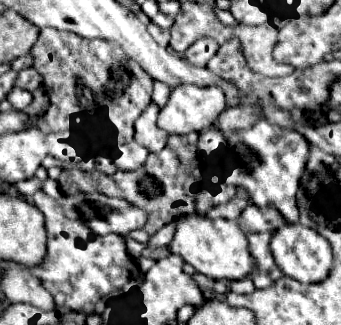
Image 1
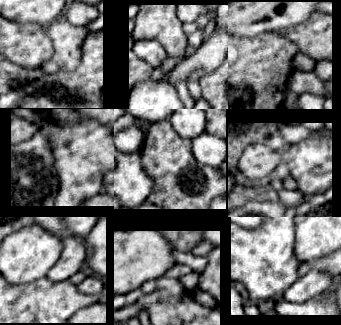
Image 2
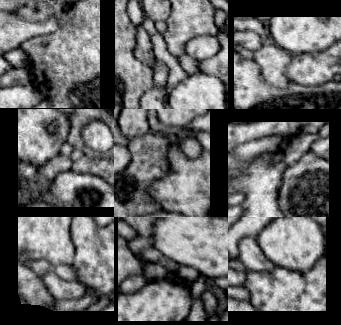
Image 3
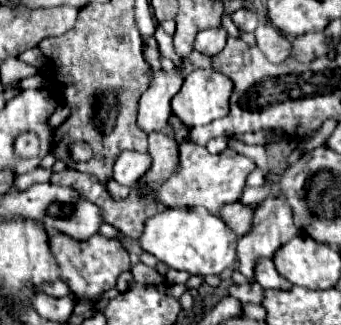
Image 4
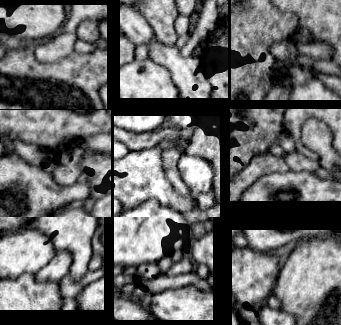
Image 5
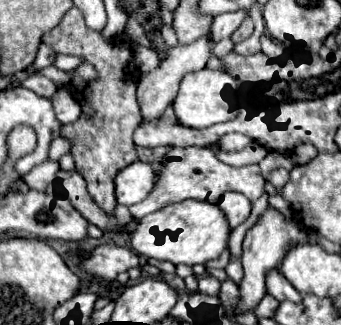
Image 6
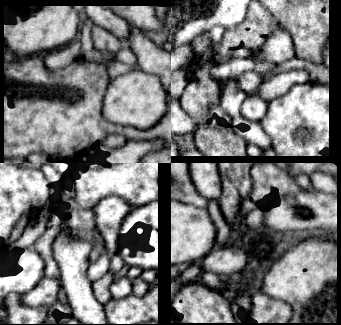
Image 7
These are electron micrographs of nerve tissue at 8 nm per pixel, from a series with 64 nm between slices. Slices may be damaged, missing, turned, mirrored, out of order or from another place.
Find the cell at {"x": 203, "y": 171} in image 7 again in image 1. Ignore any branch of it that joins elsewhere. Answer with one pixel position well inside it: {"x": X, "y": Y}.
{"x": 128, "y": 157}

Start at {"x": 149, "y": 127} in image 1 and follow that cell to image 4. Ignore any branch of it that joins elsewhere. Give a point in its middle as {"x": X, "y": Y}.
{"x": 153, "y": 109}

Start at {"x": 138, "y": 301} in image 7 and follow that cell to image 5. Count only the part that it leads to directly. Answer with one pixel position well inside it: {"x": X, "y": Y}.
{"x": 131, "y": 314}

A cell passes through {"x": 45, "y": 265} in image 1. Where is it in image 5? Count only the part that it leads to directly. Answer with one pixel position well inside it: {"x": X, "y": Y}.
{"x": 249, "y": 277}

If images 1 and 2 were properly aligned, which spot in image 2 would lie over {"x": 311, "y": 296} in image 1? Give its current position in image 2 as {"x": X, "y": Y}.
{"x": 20, "y": 293}

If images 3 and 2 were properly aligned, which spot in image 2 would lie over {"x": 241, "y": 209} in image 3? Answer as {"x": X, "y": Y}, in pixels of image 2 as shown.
{"x": 97, "y": 182}

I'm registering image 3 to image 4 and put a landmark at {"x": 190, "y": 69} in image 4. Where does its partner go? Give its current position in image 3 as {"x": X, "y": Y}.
{"x": 185, "y": 71}

